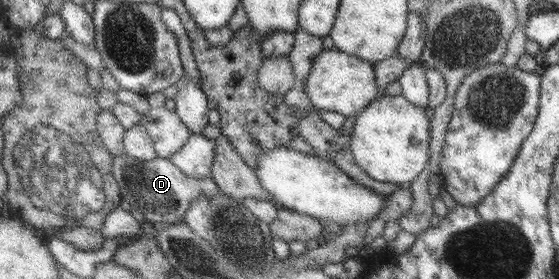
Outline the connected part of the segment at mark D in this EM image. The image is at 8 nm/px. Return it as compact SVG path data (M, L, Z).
M125 151L125 153L113 157L113 169L115 179L119 181L124 204L138 209L146 220L153 223L163 221L163 223L174 225L182 221L184 211L187 211L189 203L195 201L197 197L220 195L219 188L213 182L212 176L201 179L189 177L171 159L159 155L152 161L143 161Z

